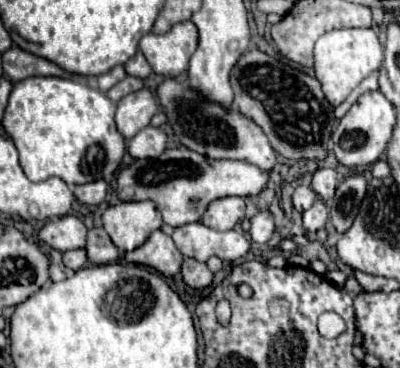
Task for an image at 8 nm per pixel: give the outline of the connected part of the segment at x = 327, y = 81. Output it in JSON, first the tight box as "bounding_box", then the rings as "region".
{"bounding_box":[315,29,383,105],"region":[[[337,29],[329,31],[315,43],[315,77],[321,81],[323,91],[333,103],[341,105],[347,95],[375,69],[381,67],[383,47],[373,29]]]}

